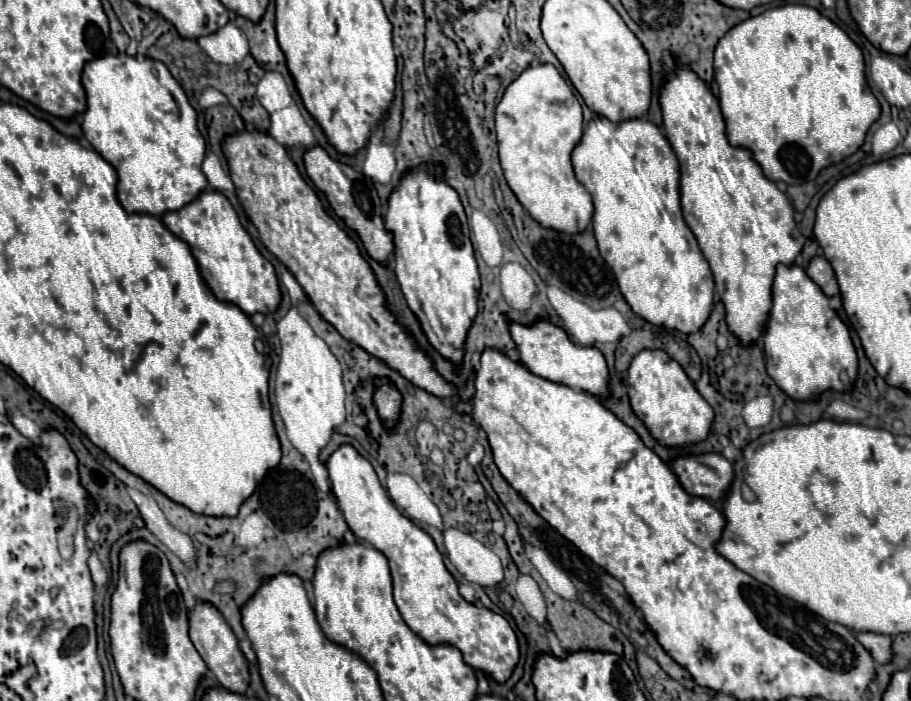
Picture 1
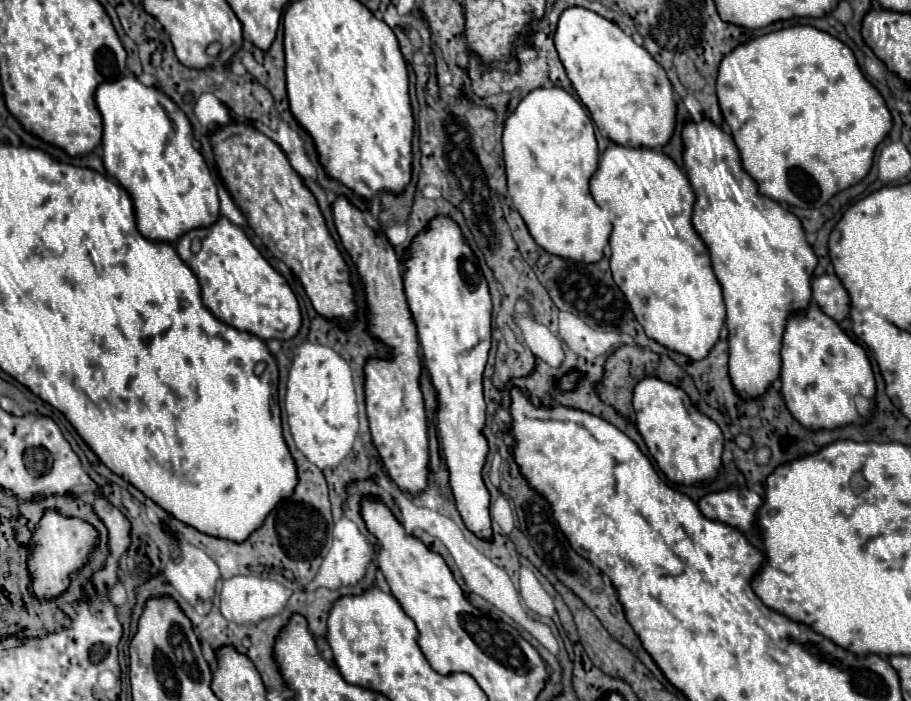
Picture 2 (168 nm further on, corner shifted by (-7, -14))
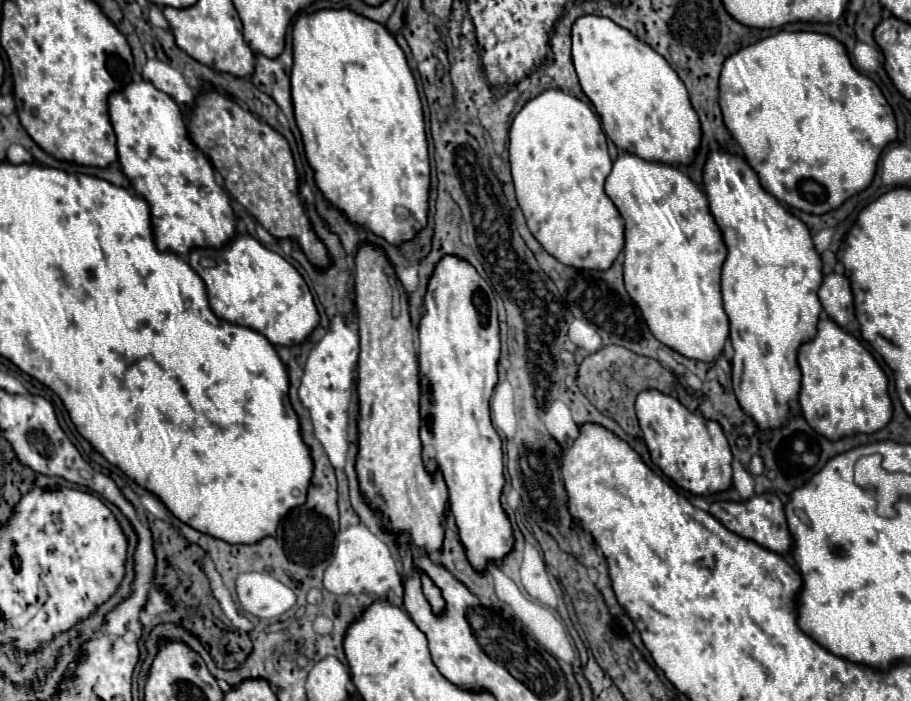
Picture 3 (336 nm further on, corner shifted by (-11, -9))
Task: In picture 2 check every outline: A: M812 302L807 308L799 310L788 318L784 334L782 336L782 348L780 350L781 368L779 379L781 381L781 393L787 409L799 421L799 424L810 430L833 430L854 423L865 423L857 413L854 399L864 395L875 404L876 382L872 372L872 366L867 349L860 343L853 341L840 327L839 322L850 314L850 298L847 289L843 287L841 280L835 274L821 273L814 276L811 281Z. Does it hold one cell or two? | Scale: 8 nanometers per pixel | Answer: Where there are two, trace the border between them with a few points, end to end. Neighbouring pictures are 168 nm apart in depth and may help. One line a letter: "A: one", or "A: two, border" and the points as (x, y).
A: two, border (812, 302), (814, 301), (830, 317), (838, 322)

